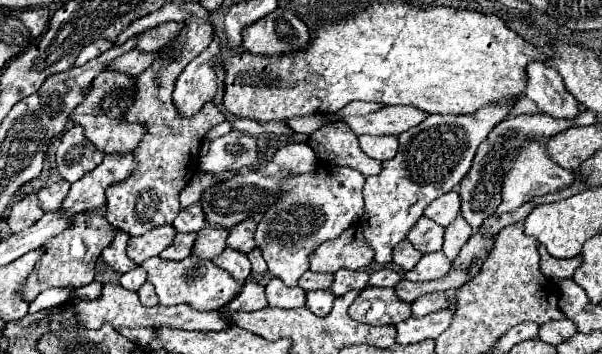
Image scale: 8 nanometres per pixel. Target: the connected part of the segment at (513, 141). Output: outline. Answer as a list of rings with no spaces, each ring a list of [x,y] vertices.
[[[531,114],[531,116],[515,116],[515,118],[505,118],[503,122],[499,122],[491,134],[481,142],[481,146],[477,148],[477,154],[473,158],[473,166],[467,172],[467,176],[461,180],[459,186],[459,196],[461,196],[461,212],[463,218],[471,224],[471,228],[477,232],[483,224],[485,218],[493,216],[493,212],[497,210],[497,206],[501,204],[501,188],[503,188],[503,180],[511,170],[513,158],[515,154],[529,142],[529,140],[537,140],[537,138],[549,138],[555,136],[563,130],[571,128],[571,124],[567,124],[567,120],[555,120],[543,114]]]

